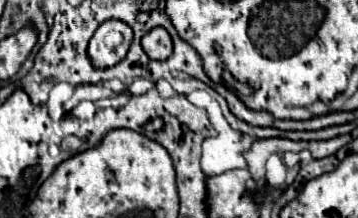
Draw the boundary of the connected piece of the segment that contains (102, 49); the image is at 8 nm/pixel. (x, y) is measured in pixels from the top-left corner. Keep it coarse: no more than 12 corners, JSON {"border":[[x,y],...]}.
{"border":[[123,21],[99,25],[89,41],[95,67],[125,59],[133,31]]}

